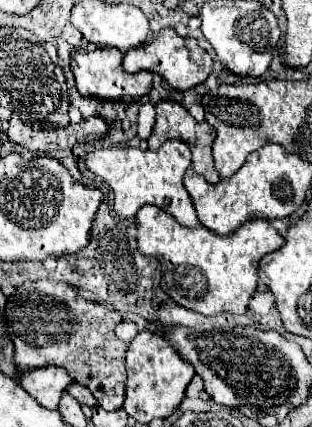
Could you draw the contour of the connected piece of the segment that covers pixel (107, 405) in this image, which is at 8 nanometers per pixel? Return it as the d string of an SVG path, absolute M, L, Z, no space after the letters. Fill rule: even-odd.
M28 280L8 298L6 320L14 342L14 362L20 370L46 364L60 366L72 380L86 386L104 410L118 410L122 406L126 382L124 354L128 344L114 336L114 326L122 320L116 310L82 298L66 282Z

